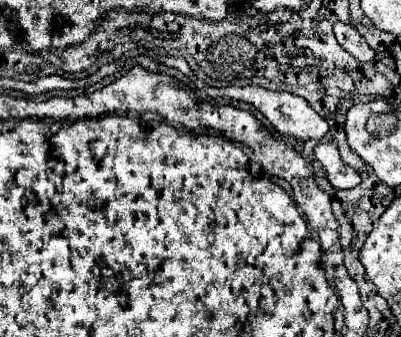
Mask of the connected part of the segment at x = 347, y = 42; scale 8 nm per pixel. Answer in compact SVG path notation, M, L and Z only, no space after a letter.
M335 23L333 31L335 31L335 37L337 37L339 45L345 47L345 51L349 51L357 61L361 61L361 63L373 61L373 57L375 57L373 49L369 49L367 41L351 25Z

